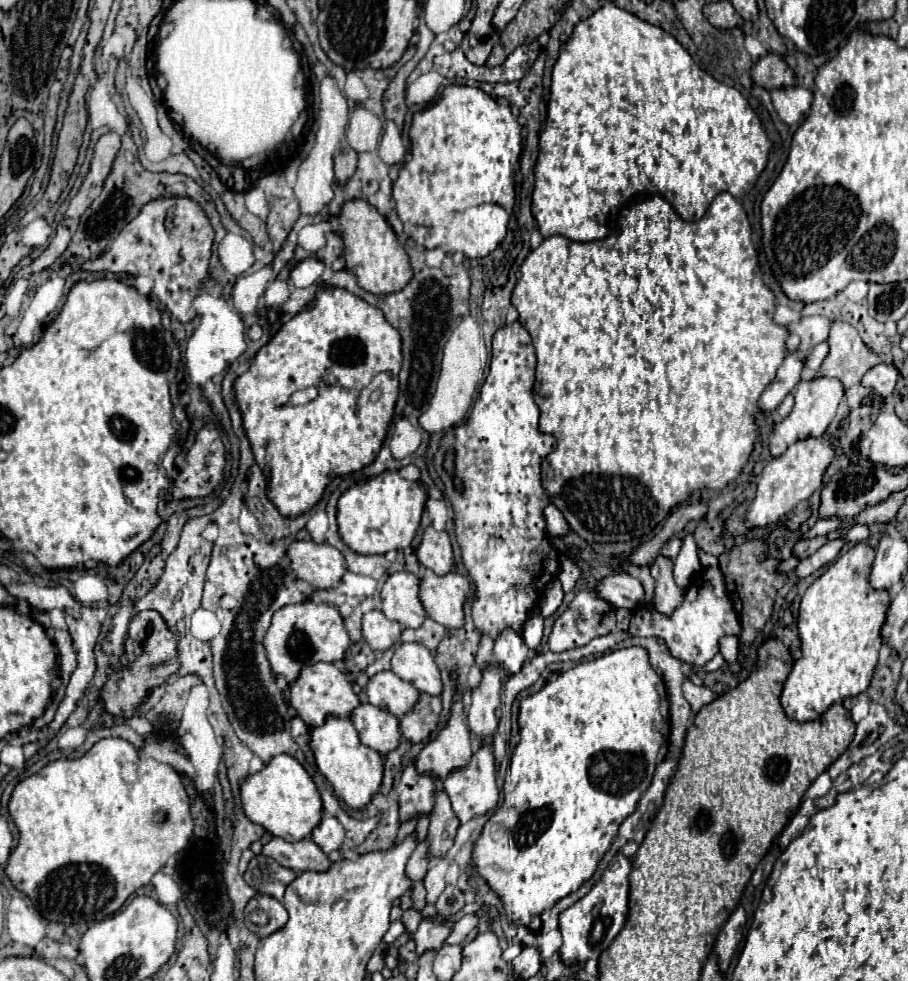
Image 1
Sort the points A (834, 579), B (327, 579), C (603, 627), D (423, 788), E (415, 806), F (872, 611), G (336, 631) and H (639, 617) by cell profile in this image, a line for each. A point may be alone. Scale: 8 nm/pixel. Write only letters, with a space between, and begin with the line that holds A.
A F
B
C
D E
G
H

